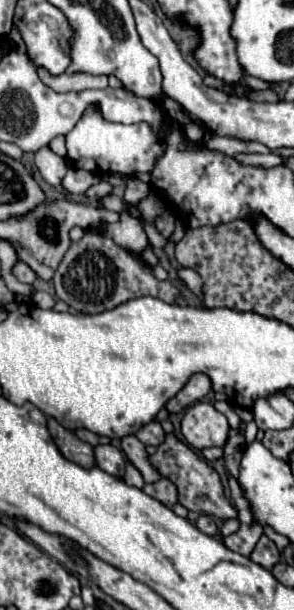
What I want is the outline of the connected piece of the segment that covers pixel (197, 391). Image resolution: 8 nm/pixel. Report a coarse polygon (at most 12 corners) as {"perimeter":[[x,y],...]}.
{"perimeter":[[195,374],[185,388],[167,402],[171,414],[207,396],[211,380]]}

